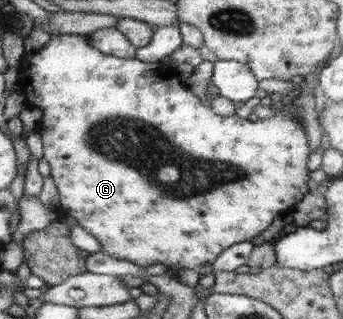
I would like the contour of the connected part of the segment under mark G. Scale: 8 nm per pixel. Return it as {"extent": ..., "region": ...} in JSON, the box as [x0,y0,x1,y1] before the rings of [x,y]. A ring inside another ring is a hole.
{"extent":[18,34,311,274],"region":[[[73,34],[51,35],[47,43],[36,52],[29,53],[23,57],[18,64],[19,70],[19,90],[24,94],[26,106],[37,107],[42,112],[42,118],[36,123],[35,131],[40,135],[43,147],[43,158],[50,167],[49,178],[53,180],[58,194],[58,205],[60,216],[70,216],[78,222],[78,226],[83,228],[90,236],[94,236],[100,244],[99,252],[111,258],[121,259],[140,268],[160,264],[165,268],[164,274],[176,274],[180,270],[190,270],[196,266],[212,265],[216,256],[238,242],[250,241],[252,236],[260,234],[264,228],[270,226],[274,216],[278,212],[284,212],[286,208],[294,206],[302,200],[306,194],[306,158],[311,152],[307,144],[307,135],[300,130],[301,124],[296,117],[296,106],[282,106],[282,108],[272,117],[258,119],[256,122],[248,122],[246,119],[232,116],[218,116],[200,100],[196,94],[186,90],[170,67],[164,68],[164,64],[148,64],[136,57],[118,58],[111,55],[104,55],[92,48],[84,36]],[[180,156],[192,156],[186,158],[186,162],[178,162]]]}

